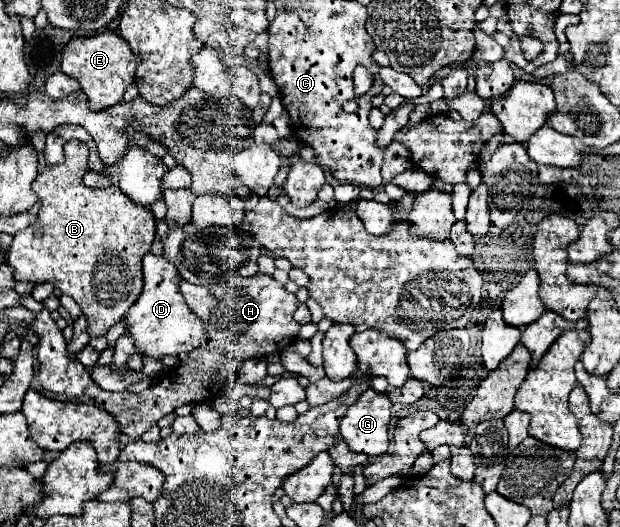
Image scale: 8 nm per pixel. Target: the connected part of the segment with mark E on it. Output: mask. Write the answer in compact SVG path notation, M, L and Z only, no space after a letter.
M100 32L94 36L76 36L62 50L62 72L76 78L82 86L82 92L88 96L88 108L100 112L118 104L124 96L124 90L134 82L134 70L138 66L138 54L128 48L116 32Z

